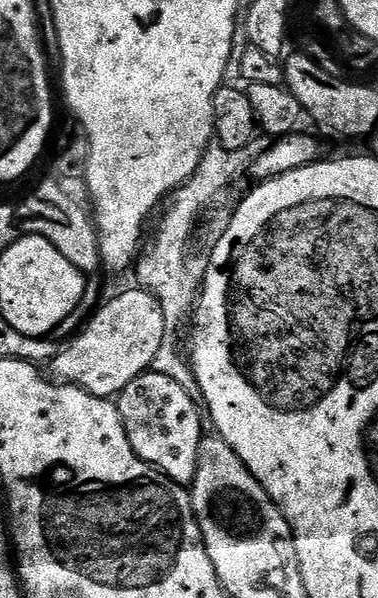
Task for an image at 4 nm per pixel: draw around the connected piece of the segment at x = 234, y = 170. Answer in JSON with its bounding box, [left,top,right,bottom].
[134,136,271,330]

